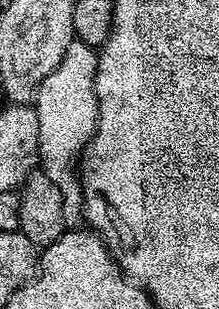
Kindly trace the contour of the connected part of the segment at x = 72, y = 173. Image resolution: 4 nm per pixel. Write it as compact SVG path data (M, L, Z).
M74 38L71 46L67 46L67 54L63 54L63 62L59 62L59 66L55 66L55 70L51 70L47 78L43 78L35 101L39 120L39 168L47 174L47 178L51 178L51 182L55 182L55 186L59 186L59 194L63 194L63 222L69 230L80 229L83 224L85 202L81 199L79 161L82 152L89 145L89 139L93 137L97 129L95 78L97 77L98 53L88 43L86 44L81 41L81 38Z

